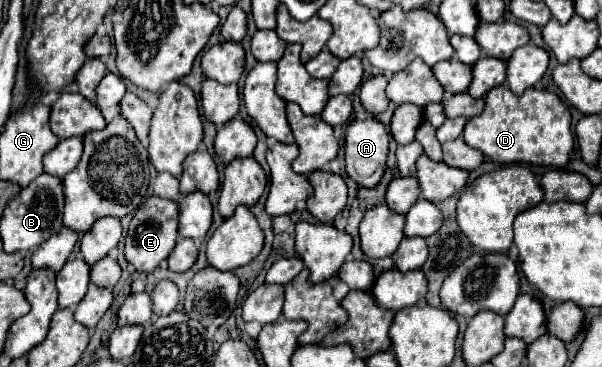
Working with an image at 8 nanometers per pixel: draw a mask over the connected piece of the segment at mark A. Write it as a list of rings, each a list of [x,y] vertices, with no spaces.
[[[375,120],[351,122],[345,132],[345,170],[359,186],[375,188],[385,174],[389,132]]]

